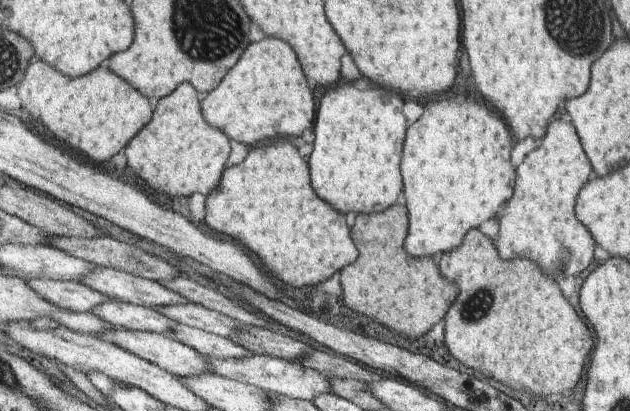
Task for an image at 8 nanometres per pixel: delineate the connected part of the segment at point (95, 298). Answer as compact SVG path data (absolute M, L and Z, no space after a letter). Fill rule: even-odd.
M32 278L26 281L31 289L35 289L50 304L77 313L90 311L109 299L81 282Z

